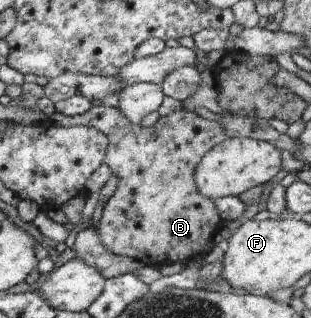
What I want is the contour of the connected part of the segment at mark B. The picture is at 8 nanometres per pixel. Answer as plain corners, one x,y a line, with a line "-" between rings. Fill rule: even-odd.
97,102
82,115
63,116
55,112
51,115
55,126
70,127
71,125
90,126
101,131
108,138
104,163
112,174
119,179
117,190
103,207
101,225
97,229
102,245
116,256
130,257
145,266
162,267
178,263
187,265
201,258
209,239
223,227
223,220
216,211
214,201
201,195
194,183
194,172
201,159
215,145
226,139
218,118
202,111
175,111
167,116
161,116
154,126
144,128
133,125
117,107
107,107

